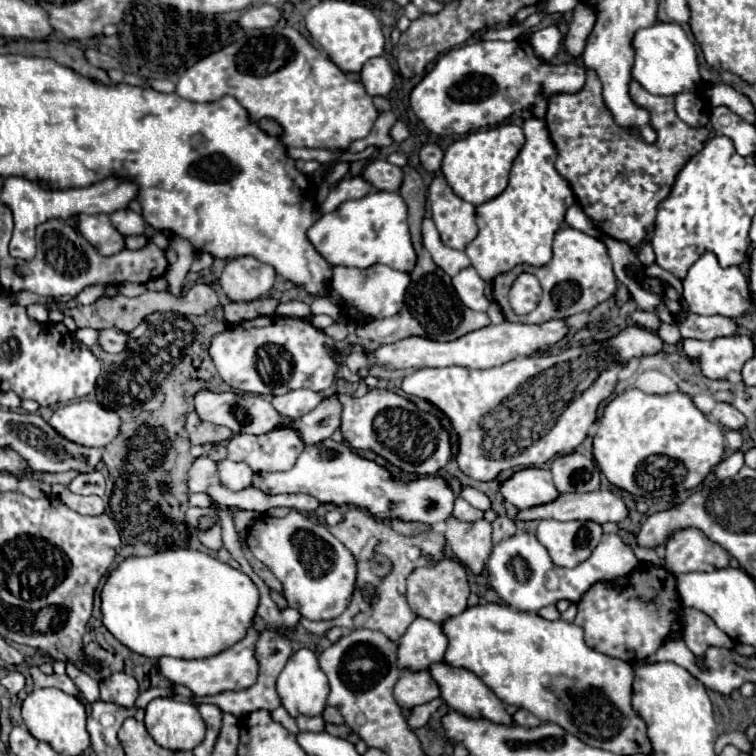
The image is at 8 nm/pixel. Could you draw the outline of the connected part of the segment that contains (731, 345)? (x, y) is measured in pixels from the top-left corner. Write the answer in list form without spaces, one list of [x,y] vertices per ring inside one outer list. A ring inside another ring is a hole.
[[[726,336],[710,342],[684,340],[684,354],[700,364],[706,378],[726,380],[730,372],[740,372],[746,360],[754,356],[754,342],[748,336]]]

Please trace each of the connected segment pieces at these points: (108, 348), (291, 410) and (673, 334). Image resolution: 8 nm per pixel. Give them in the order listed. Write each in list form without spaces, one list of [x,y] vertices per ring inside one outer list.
[[[102,330],[100,338],[98,338],[100,348],[104,352],[110,352],[110,354],[122,352],[128,346],[128,342],[130,342],[128,334],[120,334],[120,332],[112,332],[112,330]]]
[[[300,388],[300,390],[292,390],[284,396],[274,396],[272,398],[272,406],[290,418],[298,418],[310,410],[314,410],[322,400],[322,394],[308,390],[308,388]]]
[[[662,324],[656,334],[658,334],[666,344],[678,344],[678,342],[682,340],[680,330],[678,330],[676,326],[672,326],[672,324]]]

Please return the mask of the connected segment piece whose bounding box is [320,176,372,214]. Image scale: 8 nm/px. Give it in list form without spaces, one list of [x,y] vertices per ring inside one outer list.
[[[354,176],[354,178],[344,178],[340,180],[338,186],[334,186],[328,194],[328,198],[322,202],[320,206],[320,214],[326,212],[334,212],[344,200],[354,200],[354,198],[362,198],[368,192],[372,192],[372,184],[366,182],[362,176]]]

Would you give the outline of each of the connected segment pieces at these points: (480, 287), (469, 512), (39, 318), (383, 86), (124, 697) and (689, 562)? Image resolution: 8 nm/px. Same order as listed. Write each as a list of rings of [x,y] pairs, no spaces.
[[[472,266],[460,270],[452,278],[452,286],[454,286],[458,298],[470,310],[480,310],[480,312],[486,312],[488,310],[490,300],[484,298],[484,280],[478,276],[478,272]]]
[[[456,502],[452,514],[456,518],[460,518],[460,520],[480,520],[482,518],[482,512],[476,510],[476,508],[472,508],[468,502]]]
[[[32,304],[32,306],[28,306],[28,308],[26,308],[26,312],[28,312],[28,316],[30,316],[34,322],[44,324],[44,322],[48,320],[48,310],[46,310],[46,306]]]
[[[378,56],[364,64],[360,80],[370,96],[386,96],[394,88],[394,70],[384,56]]]
[[[114,672],[108,680],[100,682],[100,700],[112,702],[122,708],[132,708],[136,704],[140,690],[134,676],[126,672]]]
[[[682,528],[676,530],[666,542],[666,564],[674,574],[678,572],[714,572],[718,568],[726,568],[730,554],[716,542],[708,540],[704,532],[698,528]]]

